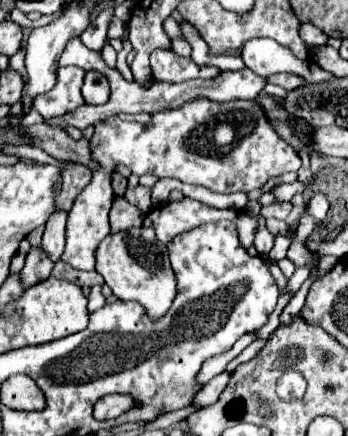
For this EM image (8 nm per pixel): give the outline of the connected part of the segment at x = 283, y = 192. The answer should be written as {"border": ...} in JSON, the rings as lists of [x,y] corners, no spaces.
{"border":[[[296,181],[296,183],[290,183],[290,185],[280,185],[278,189],[272,191],[272,195],[276,197],[278,203],[282,203],[282,201],[290,201],[296,193],[304,193],[304,189],[306,189],[306,185]]]}

